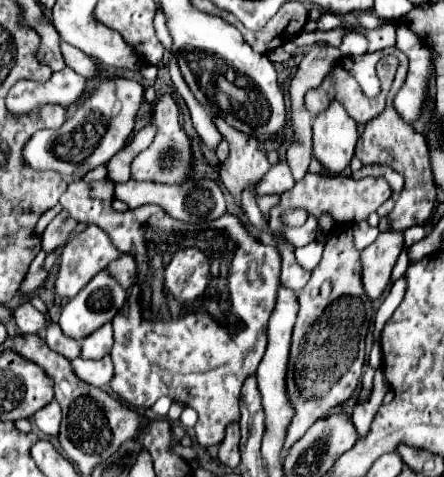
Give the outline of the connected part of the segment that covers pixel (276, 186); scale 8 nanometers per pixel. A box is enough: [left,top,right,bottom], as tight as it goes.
[255,161,295,195]

